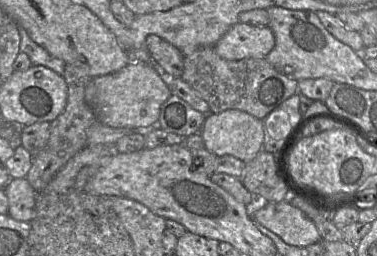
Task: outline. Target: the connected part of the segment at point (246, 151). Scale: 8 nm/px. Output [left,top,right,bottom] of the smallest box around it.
[199,109,265,163]

